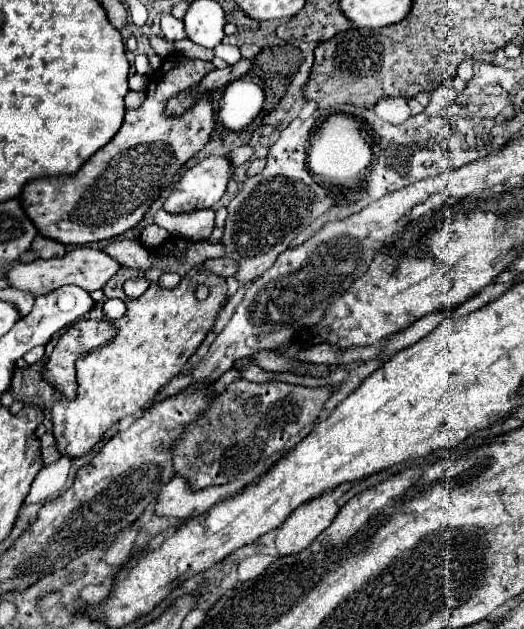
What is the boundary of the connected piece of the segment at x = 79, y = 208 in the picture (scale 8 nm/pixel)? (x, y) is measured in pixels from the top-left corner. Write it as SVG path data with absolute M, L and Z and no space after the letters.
M178 52L166 56L150 76L144 104L136 110L126 110L124 124L116 136L88 158L78 172L62 178L26 182L20 192L20 204L38 234L64 246L78 246L108 240L134 228L162 190L174 184L178 170L210 140L214 110L209 93L178 118L168 118L164 106L170 96L182 90L188 92L212 70L215 70L212 62L188 62L188 58Z

